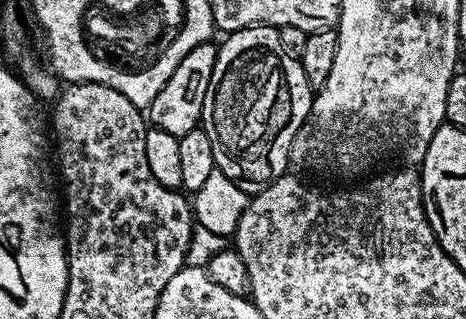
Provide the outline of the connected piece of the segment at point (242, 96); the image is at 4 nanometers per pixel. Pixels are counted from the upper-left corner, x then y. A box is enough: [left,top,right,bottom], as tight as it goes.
[202,25,314,195]

